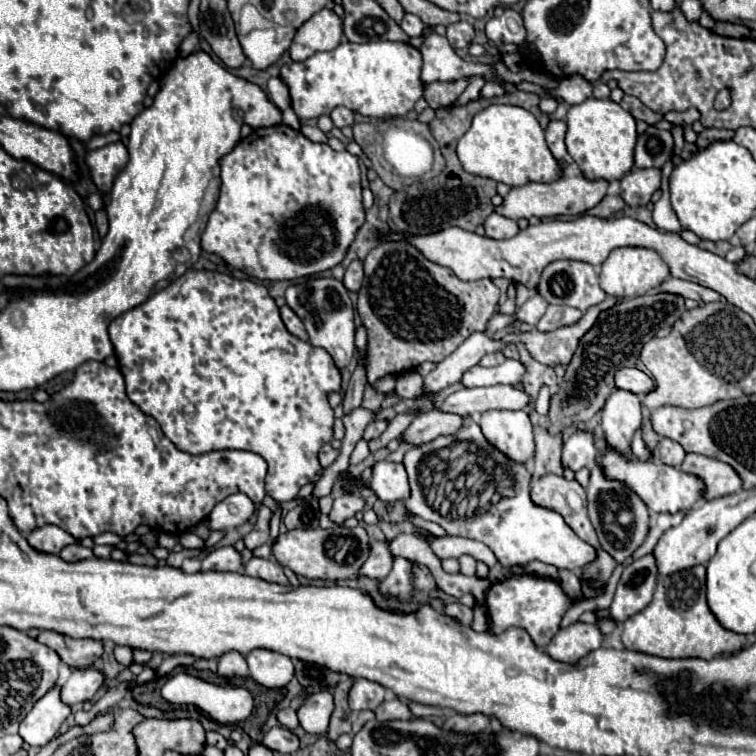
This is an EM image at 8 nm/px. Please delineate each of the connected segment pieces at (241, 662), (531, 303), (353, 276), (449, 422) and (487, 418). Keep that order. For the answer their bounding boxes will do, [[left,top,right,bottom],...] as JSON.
[[217,651,249,677],[519,293,547,326],[343,261,363,291],[405,409,463,445],[479,411,535,465]]

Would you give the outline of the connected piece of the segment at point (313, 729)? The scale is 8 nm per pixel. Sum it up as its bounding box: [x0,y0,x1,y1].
[297,691,333,735]

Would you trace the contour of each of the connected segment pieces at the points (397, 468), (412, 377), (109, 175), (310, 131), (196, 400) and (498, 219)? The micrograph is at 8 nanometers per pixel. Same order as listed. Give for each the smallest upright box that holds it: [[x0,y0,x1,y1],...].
[[371,461,409,503],[395,371,425,399],[85,143,129,193],[300,125,328,143],[109,269,341,503],[483,213,519,239]]

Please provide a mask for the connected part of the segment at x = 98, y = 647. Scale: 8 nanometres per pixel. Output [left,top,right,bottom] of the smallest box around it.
[37,631,103,669]

